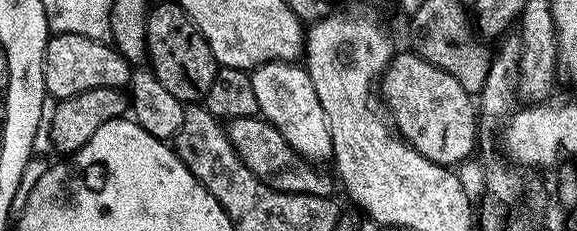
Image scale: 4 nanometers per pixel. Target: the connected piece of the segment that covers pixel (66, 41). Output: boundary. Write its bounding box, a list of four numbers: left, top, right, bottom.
[43,34,131,101]

